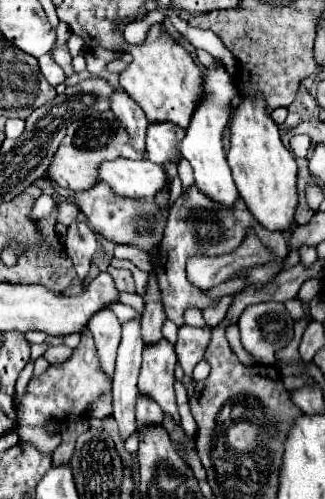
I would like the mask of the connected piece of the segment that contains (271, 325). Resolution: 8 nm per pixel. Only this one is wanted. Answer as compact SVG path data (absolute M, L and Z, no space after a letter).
M280 302L252 304L238 320L242 344L258 364L274 364L274 352L294 336L292 324L294 320Z

